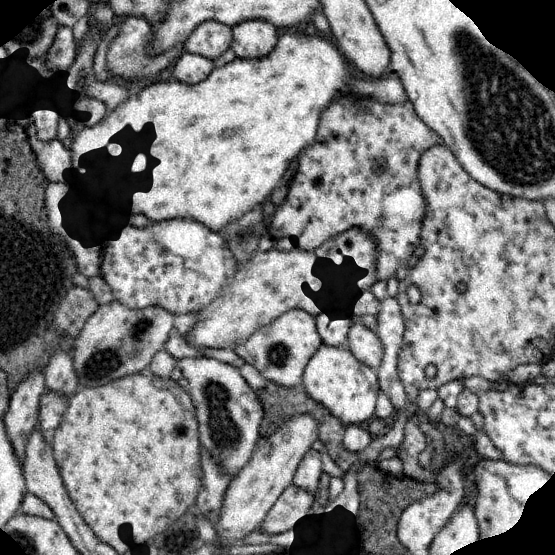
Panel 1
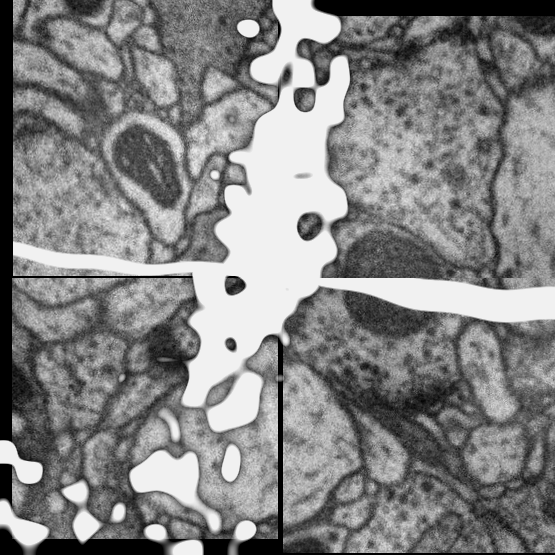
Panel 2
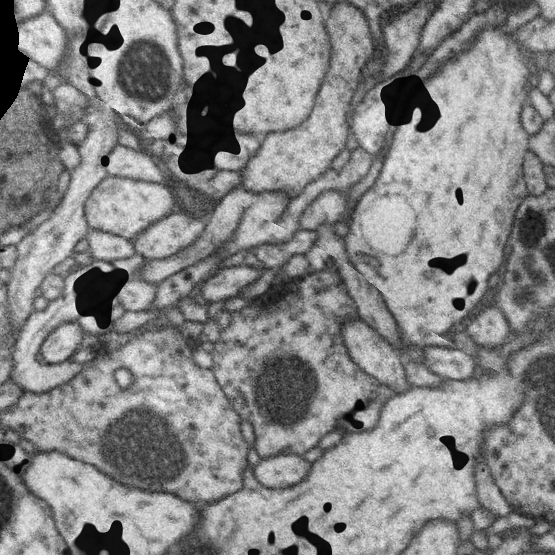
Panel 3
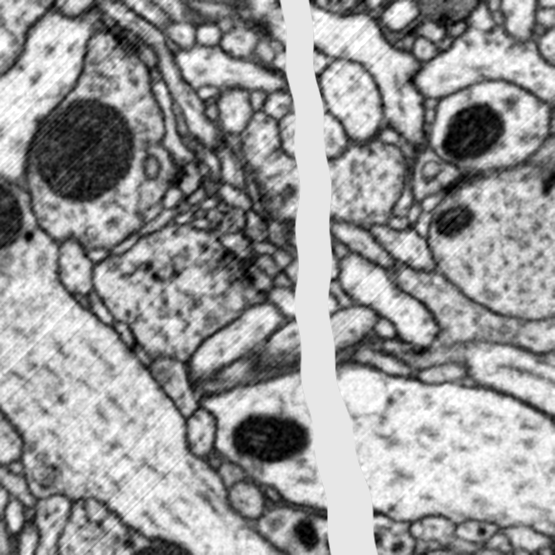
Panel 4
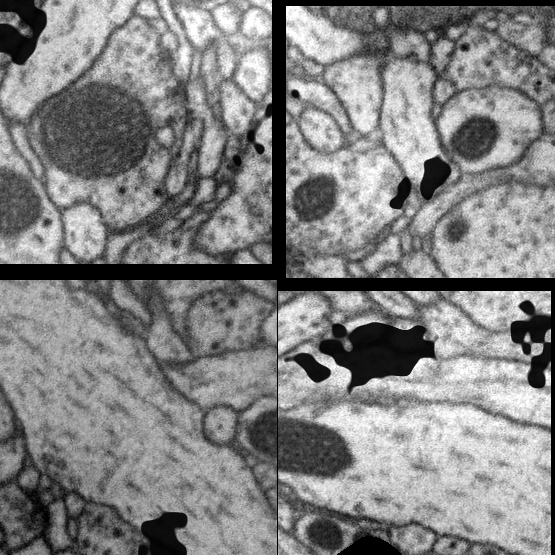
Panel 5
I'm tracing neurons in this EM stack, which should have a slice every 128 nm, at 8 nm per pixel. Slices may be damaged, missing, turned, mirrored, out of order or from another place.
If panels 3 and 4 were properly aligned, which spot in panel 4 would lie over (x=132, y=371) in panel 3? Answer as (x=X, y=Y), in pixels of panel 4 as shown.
(x=156, y=132)

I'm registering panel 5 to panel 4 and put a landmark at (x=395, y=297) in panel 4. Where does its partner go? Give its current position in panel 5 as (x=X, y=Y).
(x=376, y=311)

